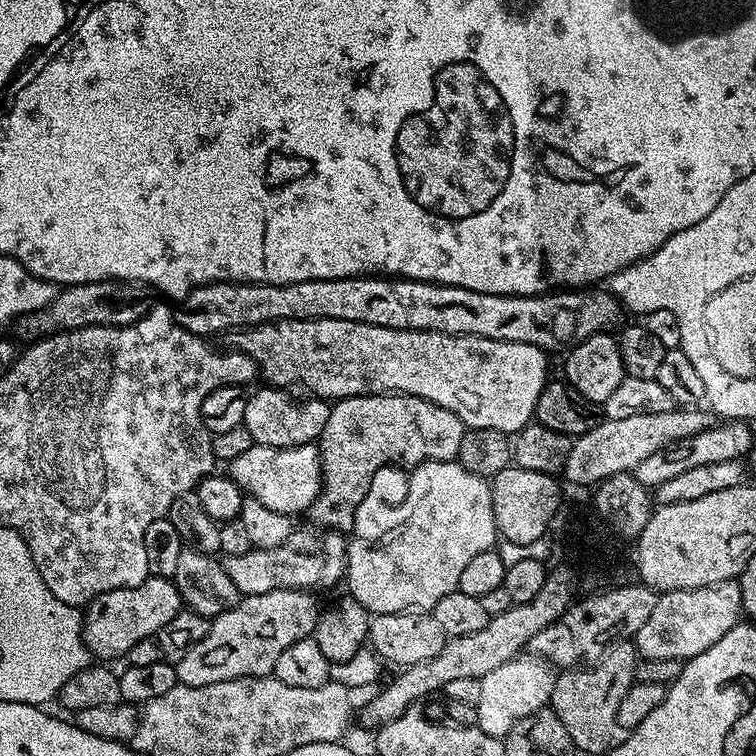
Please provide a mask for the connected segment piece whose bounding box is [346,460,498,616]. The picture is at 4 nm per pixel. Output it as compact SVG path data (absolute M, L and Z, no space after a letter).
M427 460L426 485L428 493L422 502L436 502L436 528L432 526L428 532L428 518L414 518L410 526L402 532L402 526L376 543L365 543L353 539L348 545L348 567L346 569L347 595L362 604L366 611L381 616L382 614L398 614L413 610L435 609L437 602L446 598L446 594L457 591L458 578L462 578L462 570L473 558L483 552L493 551L497 547L498 533L494 522L492 506L492 490L489 481L478 474L470 474L456 460Z

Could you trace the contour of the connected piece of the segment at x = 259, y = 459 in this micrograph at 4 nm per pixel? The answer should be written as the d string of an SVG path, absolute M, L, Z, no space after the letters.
M315 443L293 448L271 448L253 444L246 454L230 461L230 475L235 484L243 488L251 499L278 510L278 514L295 517L296 512L307 513L320 492L320 449Z

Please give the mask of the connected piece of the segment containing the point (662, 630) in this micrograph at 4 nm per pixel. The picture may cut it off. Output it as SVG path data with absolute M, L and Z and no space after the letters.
M739 579L690 590L674 590L657 595L654 611L650 614L650 619L643 624L642 630L638 630L634 643L637 653L643 658L674 658L686 661L702 654L702 650L710 650L710 646L714 646L714 642L718 642L718 638L722 638L722 634L726 634L726 630L741 623L741 620L742 592Z

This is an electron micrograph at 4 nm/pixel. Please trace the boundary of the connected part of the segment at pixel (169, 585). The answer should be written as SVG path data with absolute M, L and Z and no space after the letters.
M149 575L138 586L110 590L106 594L98 594L83 609L84 644L89 653L97 661L112 662L115 656L127 657L130 646L146 634L154 634L154 630L166 626L174 614L182 611L182 601L175 583L166 576Z

